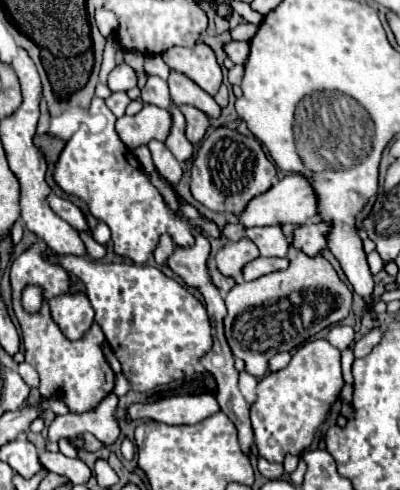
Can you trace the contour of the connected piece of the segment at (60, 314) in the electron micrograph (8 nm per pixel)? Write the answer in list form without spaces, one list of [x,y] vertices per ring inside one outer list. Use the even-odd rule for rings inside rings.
[[[64,294],[50,300],[52,318],[70,338],[82,338],[94,320],[94,308],[84,294]]]

